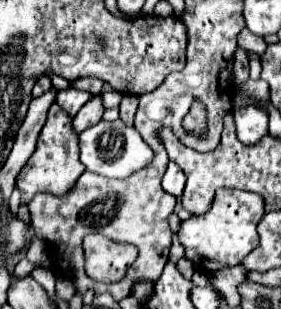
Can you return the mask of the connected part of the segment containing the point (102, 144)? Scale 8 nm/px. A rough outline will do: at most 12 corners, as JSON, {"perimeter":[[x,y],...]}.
{"perimeter":[[122,120],[80,132],[88,172],[126,178],[152,160]]}

